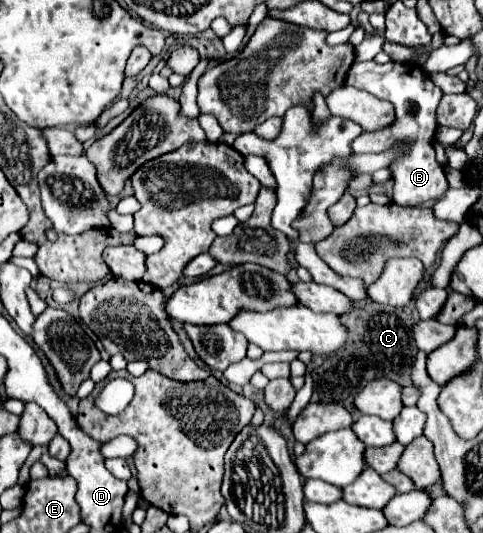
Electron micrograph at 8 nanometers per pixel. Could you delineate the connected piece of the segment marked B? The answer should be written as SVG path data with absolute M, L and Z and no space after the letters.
M375 61L367 63L353 63L347 79L347 85L356 87L363 91L369 91L371 95L385 99L395 105L397 119L391 127L385 131L375 131L367 133L363 131L355 141L353 141L353 151L355 153L381 153L389 149L397 141L409 141L411 149L397 161L391 163L393 179L395 179L395 189L393 189L393 203L399 207L417 207L423 203L433 203L443 191L447 191L449 183L445 179L443 167L435 161L435 149L433 149L433 139L435 139L435 109L439 105L439 99L443 97L443 91L429 79L429 75L419 67L419 65L403 65L403 63L385 63L379 65Z

